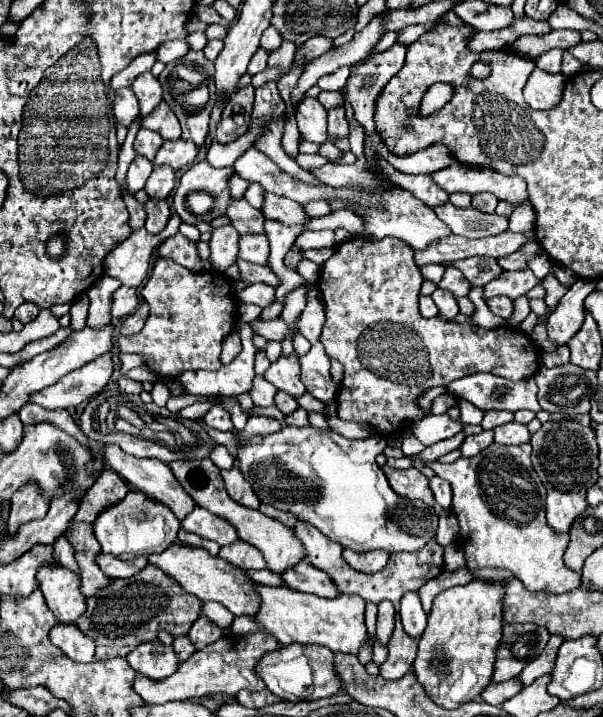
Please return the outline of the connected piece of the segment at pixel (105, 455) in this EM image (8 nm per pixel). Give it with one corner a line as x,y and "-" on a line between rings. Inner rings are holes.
105,444
105,448
101,450
101,458
103,458
103,462
105,462
105,468
117,472
117,474
125,480
127,486
131,486
131,488
135,486
133,490
139,490
139,492
147,494
149,498
167,504
167,506
171,508
171,512
173,512
179,520
183,520
183,518
193,510
193,506
195,506
193,498
179,486
179,482
175,480
175,476
173,476
171,470
169,470
169,466
163,464
161,460
129,456
129,454
125,454
125,452
123,452
119,446
115,446
115,444

